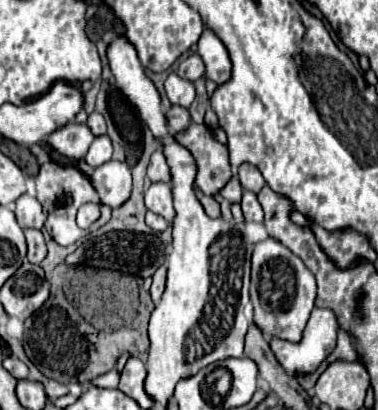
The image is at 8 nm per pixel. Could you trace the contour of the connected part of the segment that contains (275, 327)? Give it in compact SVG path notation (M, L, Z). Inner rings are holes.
M266 238L256 244L252 254L252 284L250 300L254 306L252 320L254 324L268 334L270 338L282 338L288 342L300 342L302 330L310 318L316 298L316 280L314 274L304 266L304 262L286 246L274 238Z

